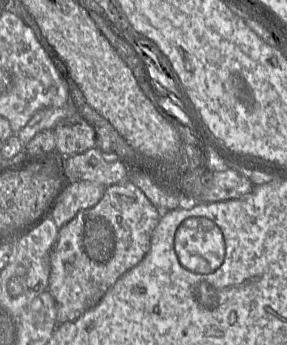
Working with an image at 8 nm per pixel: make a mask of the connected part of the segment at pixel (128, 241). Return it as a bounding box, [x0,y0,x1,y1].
[48,177,161,324]

